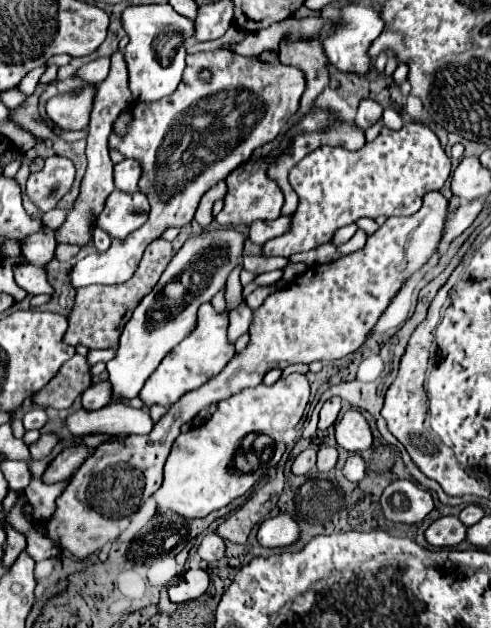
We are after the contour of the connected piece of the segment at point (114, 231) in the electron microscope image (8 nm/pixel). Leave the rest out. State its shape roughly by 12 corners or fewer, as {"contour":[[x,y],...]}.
{"contour":[[113,191],[99,227],[125,239],[149,215],[143,193]]}

